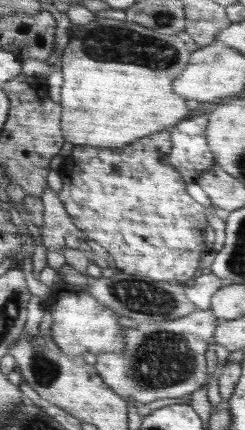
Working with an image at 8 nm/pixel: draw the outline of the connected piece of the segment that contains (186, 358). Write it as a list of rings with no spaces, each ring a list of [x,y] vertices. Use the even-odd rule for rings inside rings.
[[[195,308],[195,311],[191,311],[183,318],[155,323],[138,323],[135,327],[125,327],[123,351],[115,354],[101,352],[91,358],[92,363],[105,382],[121,396],[125,396],[125,400],[131,398],[135,404],[149,404],[161,398],[181,398],[207,384],[205,350],[207,350],[207,344],[216,344],[215,336],[219,322],[220,319],[211,310]]]

